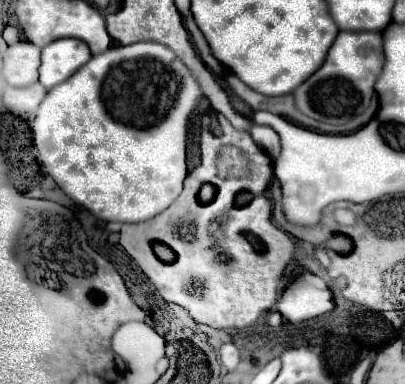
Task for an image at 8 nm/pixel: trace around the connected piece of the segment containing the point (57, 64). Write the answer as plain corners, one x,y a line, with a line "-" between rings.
61,38
41,50
39,82
49,90
67,80
77,68
91,58
91,52
83,40

